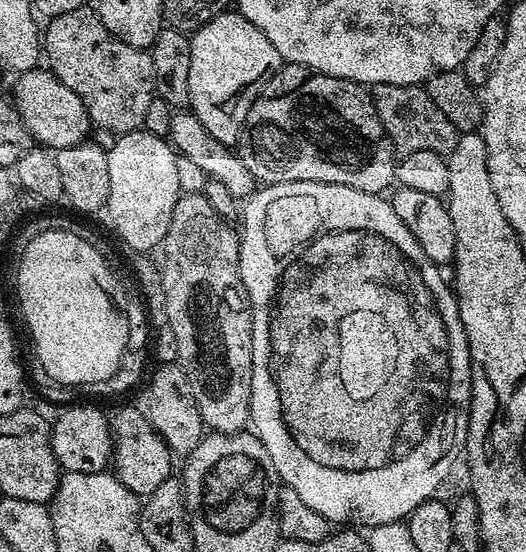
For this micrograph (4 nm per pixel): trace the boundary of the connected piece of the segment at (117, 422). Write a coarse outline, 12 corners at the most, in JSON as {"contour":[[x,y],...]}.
{"contour":[[146,413],[109,418],[113,473],[146,496],[172,477],[173,455]]}

